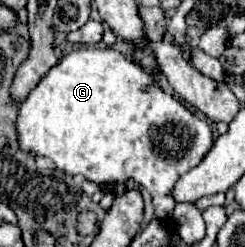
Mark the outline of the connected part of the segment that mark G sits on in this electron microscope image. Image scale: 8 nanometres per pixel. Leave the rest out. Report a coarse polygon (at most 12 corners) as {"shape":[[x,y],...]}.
{"shape":[[112,47],[62,57],[20,103],[20,149],[134,179],[168,221],[214,143]]}

